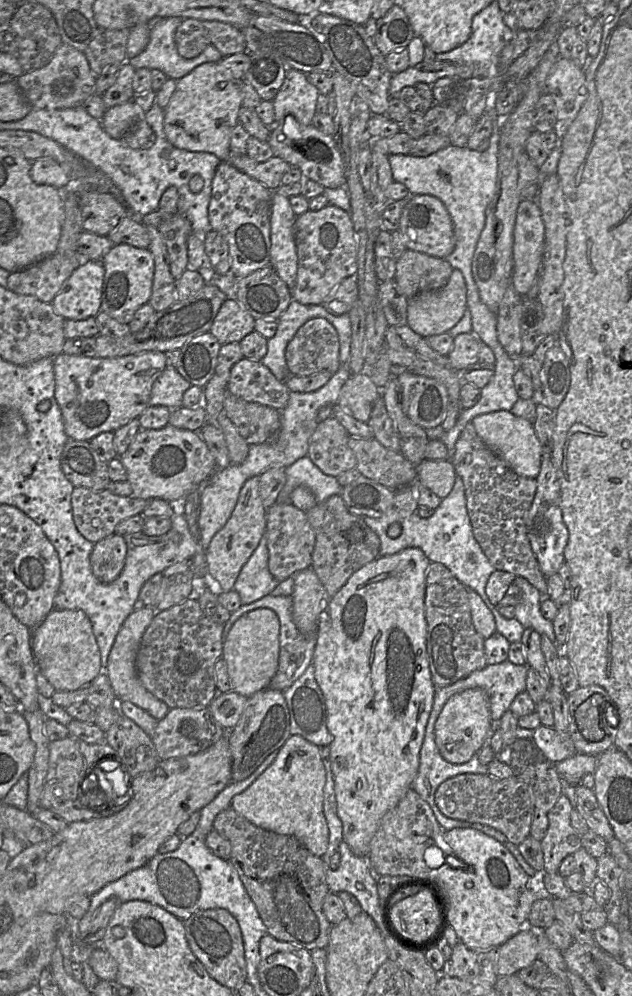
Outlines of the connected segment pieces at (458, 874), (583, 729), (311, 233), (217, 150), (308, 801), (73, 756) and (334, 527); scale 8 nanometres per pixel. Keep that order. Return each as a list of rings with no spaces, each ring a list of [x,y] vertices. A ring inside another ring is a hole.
[[[454,828],[451,830],[447,830],[444,832],[444,840],[452,849],[452,853],[464,863],[464,868],[462,867],[453,867],[445,862],[438,868],[431,869],[429,871],[429,877],[436,880],[442,886],[447,900],[448,900],[448,920],[449,925],[453,927],[455,930],[460,942],[462,942],[466,947],[472,949],[474,951],[489,951],[492,948],[498,948],[500,945],[505,943],[512,936],[517,934],[520,931],[520,926],[523,922],[525,922],[528,918],[531,905],[537,899],[544,898],[552,898],[552,896],[547,892],[546,889],[541,890],[538,893],[532,892],[527,888],[527,883],[530,878],[523,869],[518,864],[516,858],[512,855],[512,853],[500,842],[495,840],[494,838],[484,834],[483,832],[473,829],[473,828]]]
[[[595,693],[595,694],[592,694],[592,695],[591,695],[587,700],[585,700],[582,704],[580,704],[580,705],[577,707],[576,711],[575,711],[575,720],[576,720],[577,727],[578,727],[579,731],[580,731],[580,733],[582,734],[582,736],[583,736],[587,741],[589,741],[589,742],[598,742],[598,741],[601,741],[601,740],[604,738],[604,736],[605,736],[604,727],[605,727],[605,722],[606,722],[606,721],[605,721],[605,719],[604,719],[604,721],[603,721],[603,717],[604,717],[604,718],[607,717],[607,718],[606,718],[606,719],[607,719],[607,724],[614,726],[614,723],[612,722],[610,715],[611,715],[611,714],[614,714],[614,709],[616,709],[616,708],[613,708],[613,711],[610,712],[610,714],[609,714],[609,713],[606,711],[606,709],[603,711],[604,707],[605,707],[605,699],[602,697],[602,695],[600,695],[600,694],[598,694],[598,693]]]
[[[327,205],[321,210],[299,215],[295,221],[295,244],[298,257],[296,284],[292,299],[304,305],[321,305],[328,294],[345,278],[357,274],[358,246],[350,213]]]
[[[217,62],[203,63],[177,80],[176,89],[164,109],[164,132],[169,143],[191,152],[209,152],[226,162],[232,154],[231,133],[239,123],[241,81],[234,80]]]
[[[290,735],[278,750],[274,762],[245,791],[235,795],[231,807],[252,824],[281,835],[294,837],[312,854],[321,857],[327,850],[329,829],[323,813],[325,769],[319,748],[298,735]]]
[[[67,736],[61,740],[50,741],[50,753],[48,761],[48,772],[45,778],[43,791],[40,797],[40,806],[61,816],[68,824],[77,821],[105,818],[113,815],[113,808],[123,804],[126,805],[132,798],[132,787],[122,797],[117,797],[109,802],[109,807],[96,811],[85,807],[80,802],[80,797],[87,790],[99,787],[96,772],[90,774],[101,760],[115,759],[120,763],[116,751],[105,741],[88,744],[74,736]],[[88,775],[90,776],[88,777]],[[94,784],[95,785],[92,785]]]
[[[338,494],[317,503],[306,512],[315,534],[311,568],[330,597],[333,597],[358,569],[380,556],[380,539],[363,520],[349,512]]]

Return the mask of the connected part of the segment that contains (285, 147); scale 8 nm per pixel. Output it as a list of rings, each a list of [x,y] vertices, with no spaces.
[[[287,115],[270,131],[268,143],[274,156],[282,158],[300,169],[304,179],[311,179],[324,188],[346,186],[344,157],[339,151],[334,137],[325,135],[312,125],[301,125],[292,115]]]

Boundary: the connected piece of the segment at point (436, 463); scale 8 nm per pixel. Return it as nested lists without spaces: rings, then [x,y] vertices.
[[[424,459],[415,466],[417,480],[443,499],[451,492],[456,478],[454,466],[448,459]]]

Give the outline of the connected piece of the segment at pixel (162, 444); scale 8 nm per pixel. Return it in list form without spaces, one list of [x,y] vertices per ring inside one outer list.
[[[167,424],[161,429],[141,429],[120,458],[132,487],[133,498],[164,499],[180,504],[216,471],[216,460],[199,432]]]

